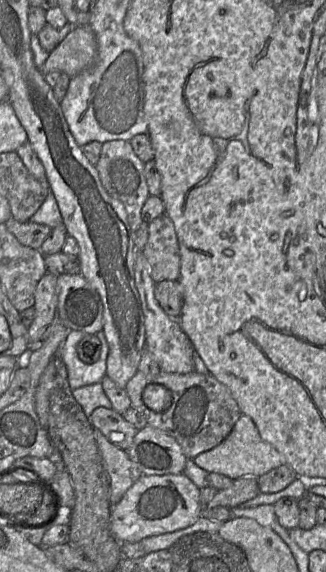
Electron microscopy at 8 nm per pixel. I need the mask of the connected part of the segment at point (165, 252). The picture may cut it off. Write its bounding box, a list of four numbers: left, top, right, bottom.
[142,214,179,283]

